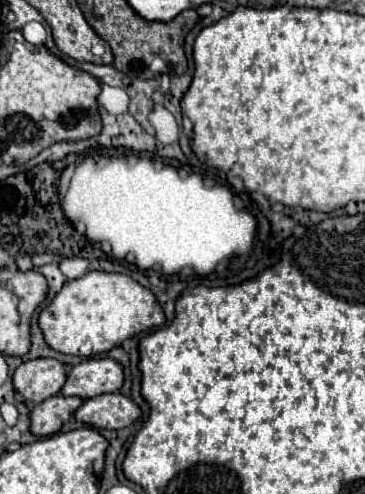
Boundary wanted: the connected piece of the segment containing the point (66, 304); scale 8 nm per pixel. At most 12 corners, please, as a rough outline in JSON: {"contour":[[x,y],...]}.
{"contour":[[126,274],[68,280],[40,312],[50,348],[96,356],[164,324]]}

